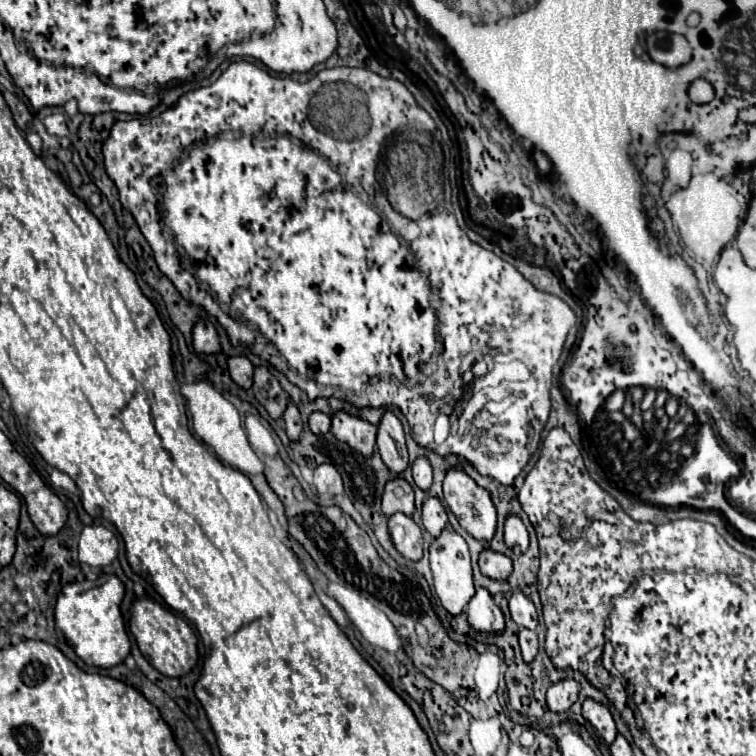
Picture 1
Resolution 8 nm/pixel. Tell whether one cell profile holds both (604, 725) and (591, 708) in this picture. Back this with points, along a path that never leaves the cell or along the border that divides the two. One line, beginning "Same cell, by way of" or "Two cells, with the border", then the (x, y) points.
Same cell, by way of (605, 718)

